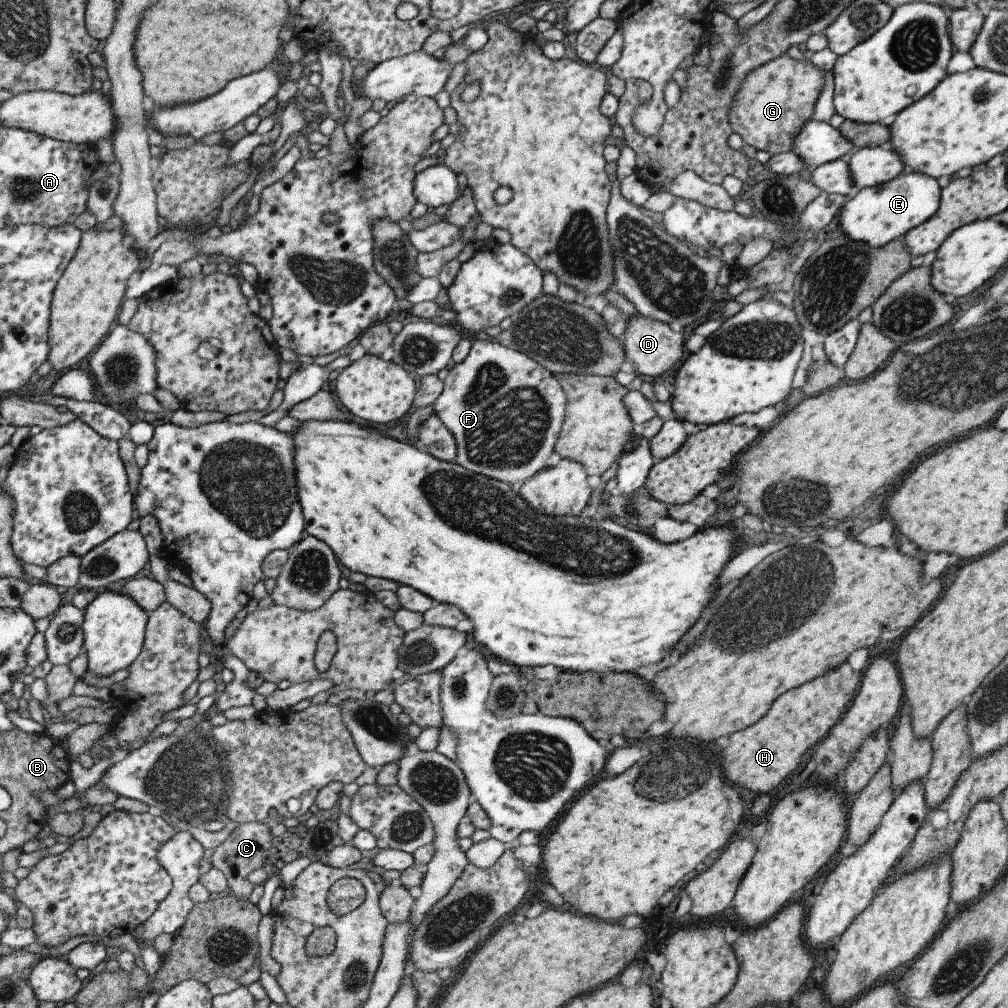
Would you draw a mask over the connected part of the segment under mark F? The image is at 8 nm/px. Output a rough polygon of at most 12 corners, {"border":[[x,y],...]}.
{"border":[[471,341],[433,414],[455,463],[509,485],[554,457],[566,394]]}

